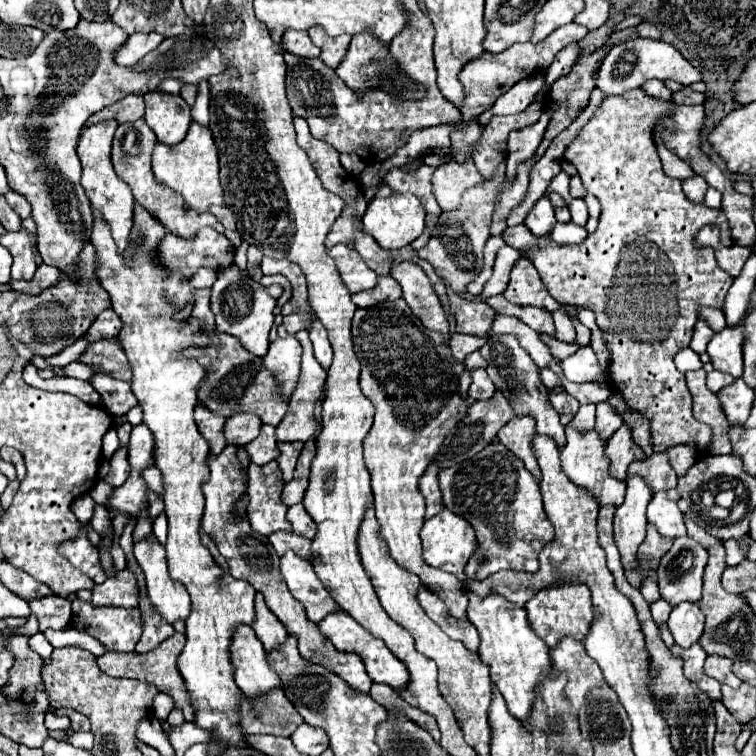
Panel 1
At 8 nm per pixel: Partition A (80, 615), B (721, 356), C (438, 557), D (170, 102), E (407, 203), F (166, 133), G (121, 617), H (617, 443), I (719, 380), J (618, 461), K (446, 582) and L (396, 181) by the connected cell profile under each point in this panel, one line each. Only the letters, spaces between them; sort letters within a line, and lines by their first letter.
A G
B
C
D F
E
H J
I
K
L

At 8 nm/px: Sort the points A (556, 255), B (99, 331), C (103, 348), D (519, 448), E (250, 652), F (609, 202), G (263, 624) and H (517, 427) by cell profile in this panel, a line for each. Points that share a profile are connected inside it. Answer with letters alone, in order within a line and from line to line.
A F
B
C
D H
E
G

